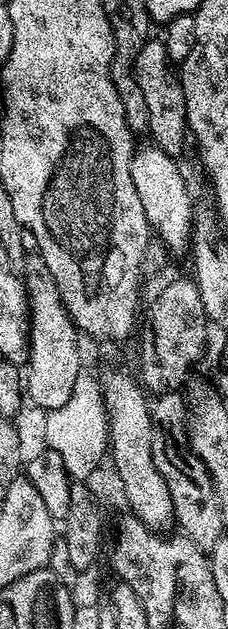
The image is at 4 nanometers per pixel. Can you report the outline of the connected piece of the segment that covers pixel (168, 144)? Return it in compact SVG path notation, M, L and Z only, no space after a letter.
M150 38L146 46L142 46L136 59L136 77L138 86L142 86L142 94L146 98L146 102L142 105L142 112L148 115L148 132L152 135L151 143L170 156L183 157L184 147L190 144L188 119L186 118L186 94L182 94L180 77L172 61L168 59L168 47L164 45L163 39Z

